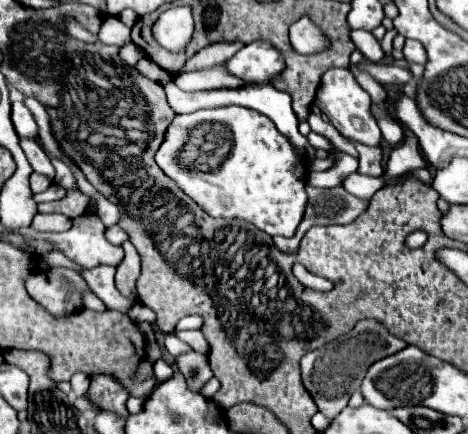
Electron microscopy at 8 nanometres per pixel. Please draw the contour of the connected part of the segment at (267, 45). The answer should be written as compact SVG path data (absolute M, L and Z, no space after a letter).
M254 41L228 59L226 67L240 79L270 83L284 71L284 57L270 41Z

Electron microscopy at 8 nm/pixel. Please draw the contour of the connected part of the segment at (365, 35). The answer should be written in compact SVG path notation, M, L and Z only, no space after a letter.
M352 31L352 41L356 43L356 49L360 49L360 53L368 61L376 61L376 59L384 57L380 43L376 41L376 37L370 31Z

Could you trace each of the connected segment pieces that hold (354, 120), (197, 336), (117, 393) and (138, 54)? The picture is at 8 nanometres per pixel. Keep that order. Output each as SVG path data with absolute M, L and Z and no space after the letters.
M328 69L320 79L320 87L318 87L314 103L320 107L320 111L330 119L330 123L344 137L358 141L358 143L364 143L364 145L372 145L372 147L380 145L382 133L370 113L370 105L372 105L370 95L356 83L350 69Z
M178 331L176 335L178 335L180 339L184 339L194 351L198 351L198 353L202 353L202 355L208 353L208 343L206 343L202 331Z
M106 373L92 375L90 379L92 379L88 389L90 401L96 403L100 409L110 409L120 413L122 417L128 417L128 411L126 411L126 399L130 397L128 391L114 377Z
M128 43L128 45L124 45L124 47L120 49L120 57L122 57L124 63L136 65L136 63L144 57L144 51L142 51L140 47L136 47L134 43Z

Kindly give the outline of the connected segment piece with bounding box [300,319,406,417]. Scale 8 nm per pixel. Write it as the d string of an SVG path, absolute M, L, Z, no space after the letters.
M362 319L346 335L340 335L336 341L330 341L302 357L302 381L310 391L314 403L326 417L336 417L346 405L354 391L360 389L360 383L374 361L380 361L396 351L404 349L406 341L394 337L380 321Z

